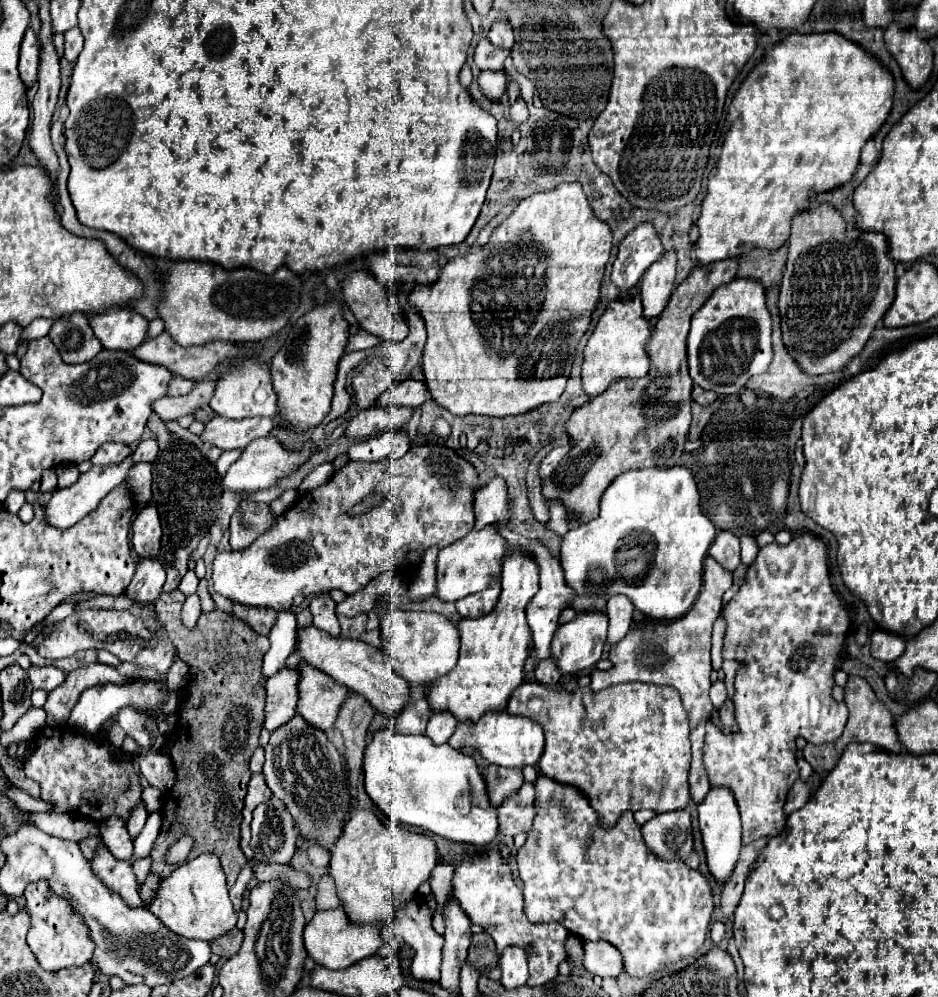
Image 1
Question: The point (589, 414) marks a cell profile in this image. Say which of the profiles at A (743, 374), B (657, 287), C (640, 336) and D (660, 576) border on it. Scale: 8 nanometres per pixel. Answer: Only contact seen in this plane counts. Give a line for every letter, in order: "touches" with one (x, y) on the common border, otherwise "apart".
A: touches (690, 327)
B: touches (666, 305)
C: touches (632, 378)
D: touches (619, 476)

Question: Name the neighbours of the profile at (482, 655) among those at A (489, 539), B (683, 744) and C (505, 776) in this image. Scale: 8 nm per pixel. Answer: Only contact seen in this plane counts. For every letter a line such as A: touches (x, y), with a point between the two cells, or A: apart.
A: touches (500, 564)
B: touches (511, 694)
C: apart

